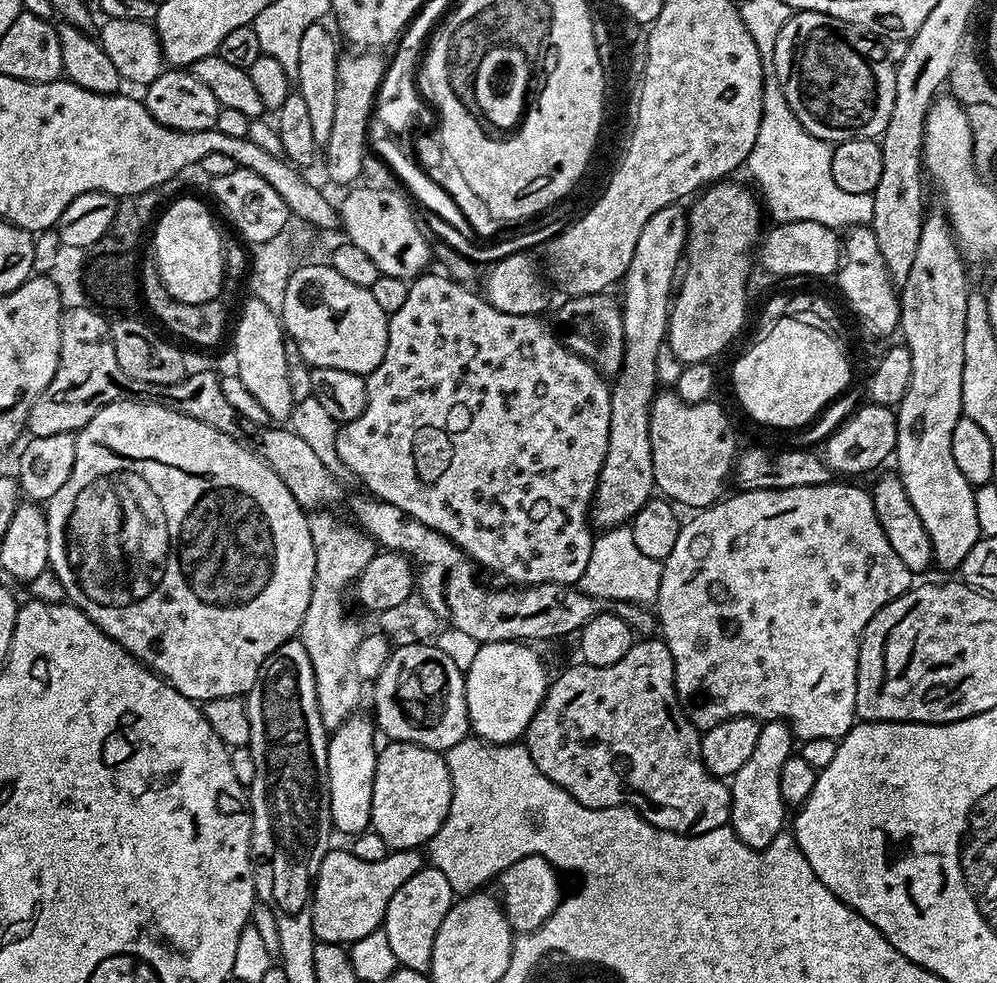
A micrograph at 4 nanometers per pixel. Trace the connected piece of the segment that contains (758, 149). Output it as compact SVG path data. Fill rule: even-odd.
M775 82L764 85L762 94L762 122L754 138L754 146L746 161L752 175L751 183L773 221L822 222L822 226L847 230L853 226L871 225L874 218L872 194L850 194L834 182L832 173L833 145L827 140L814 138L798 122L782 86Z

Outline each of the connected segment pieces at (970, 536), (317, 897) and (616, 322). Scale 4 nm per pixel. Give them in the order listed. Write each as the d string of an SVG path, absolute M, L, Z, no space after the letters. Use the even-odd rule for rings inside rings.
M937 214L925 215L918 250L914 254L914 266L910 278L899 289L900 327L904 332L903 343L910 350L914 362L914 374L910 374L910 386L906 398L895 409L896 413L896 450L894 453L895 471L930 534L930 546L935 567L959 569L960 564L974 550L980 541L981 531L976 509L974 485L962 478L962 470L954 463L954 450L950 450L950 438L954 438L954 426L962 415L962 366L964 365L964 335L968 317L968 276L964 273L964 260L956 237L945 217Z
M415 848L389 851L382 862L362 862L351 850L330 850L322 858L312 885L312 929L317 941L351 946L384 923L386 906L402 882L414 878L426 860Z
M597 294L595 296L574 296L565 299L564 305L556 312L555 331L558 333L564 345L571 352L577 352L582 358L586 358L599 372L616 374L620 371L624 361L624 313L621 305L611 300L611 295Z

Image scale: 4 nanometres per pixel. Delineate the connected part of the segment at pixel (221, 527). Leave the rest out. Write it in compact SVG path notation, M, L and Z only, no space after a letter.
M141 400L110 402L106 406L102 406L102 410L98 410L98 414L94 414L94 418L90 418L90 422L86 422L86 426L75 433L75 437L74 470L70 470L70 478L66 482L66 486L62 486L62 490L58 490L58 494L54 494L54 498L47 501L46 504L48 533L50 534L48 567L58 578L58 582L62 582L65 597L85 612L107 636L119 642L135 660L151 668L157 676L168 681L170 686L174 686L174 690L178 690L186 698L203 702L210 698L244 696L254 686L262 662L266 662L266 658L270 654L274 654L274 650L278 650L278 646L282 646L299 633L302 617L306 615L306 606L310 606L310 590L314 586L314 542L308 525L309 513L301 508L294 498L294 494L290 494L290 490L286 490L286 482L282 482L282 478L278 478L278 474L274 474L272 467L250 450L246 450L246 446L242 446L234 438L222 434L222 430L214 430L214 426L206 426L206 422L198 422L198 418L190 418L186 414L175 412L166 406L143 404Z

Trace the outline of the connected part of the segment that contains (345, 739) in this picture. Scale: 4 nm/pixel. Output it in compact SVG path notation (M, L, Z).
M353 714L328 737L328 793L332 826L337 833L345 832L348 838L369 831L372 823L372 787L378 755L378 732L369 717L367 720L360 715Z

